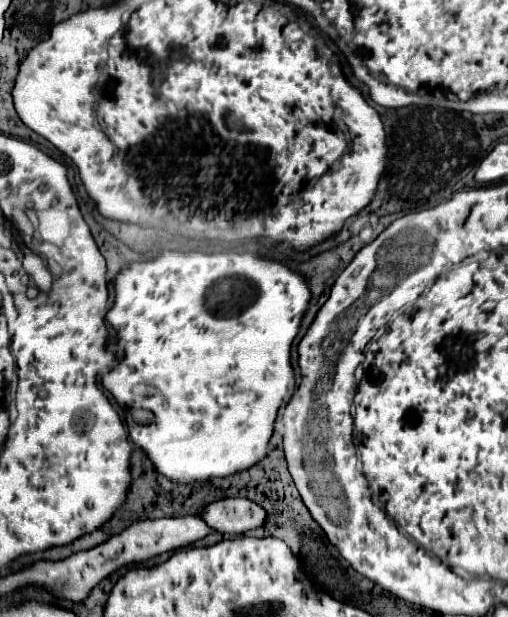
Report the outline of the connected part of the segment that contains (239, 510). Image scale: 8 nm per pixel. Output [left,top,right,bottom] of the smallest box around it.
[202,498,266,534]

